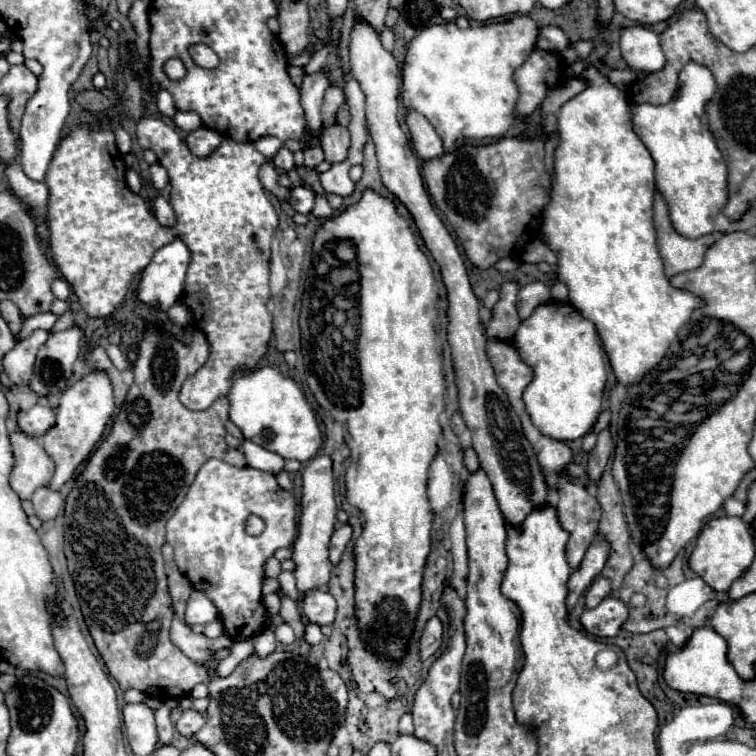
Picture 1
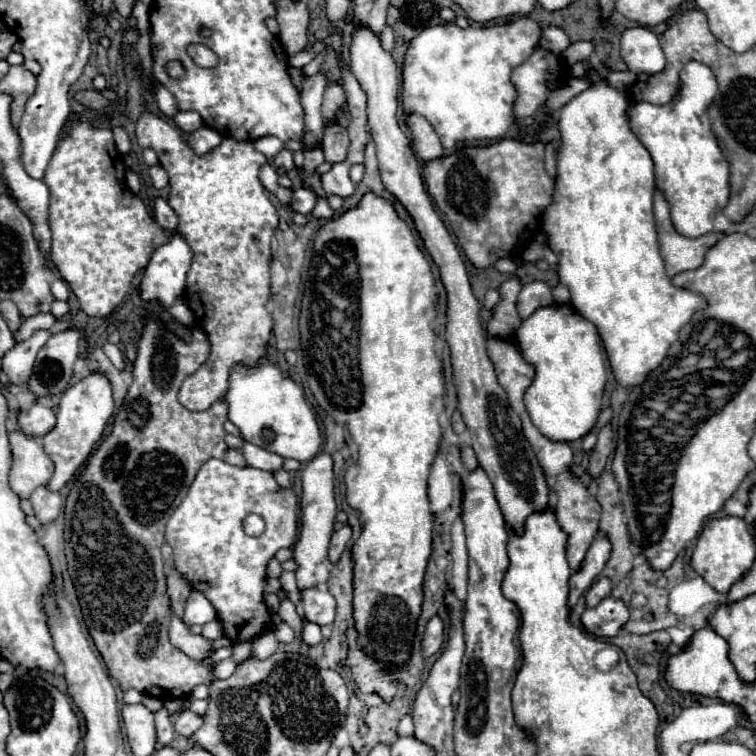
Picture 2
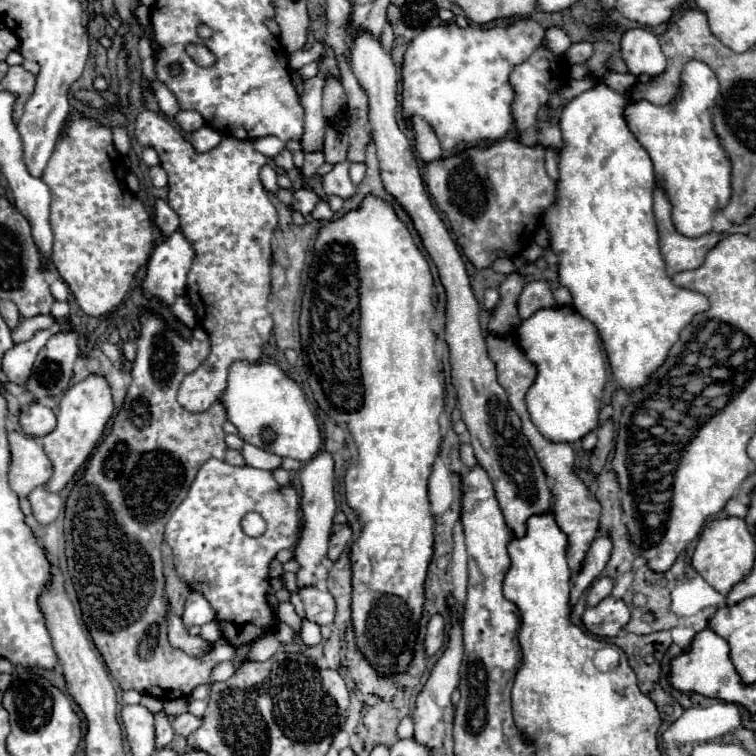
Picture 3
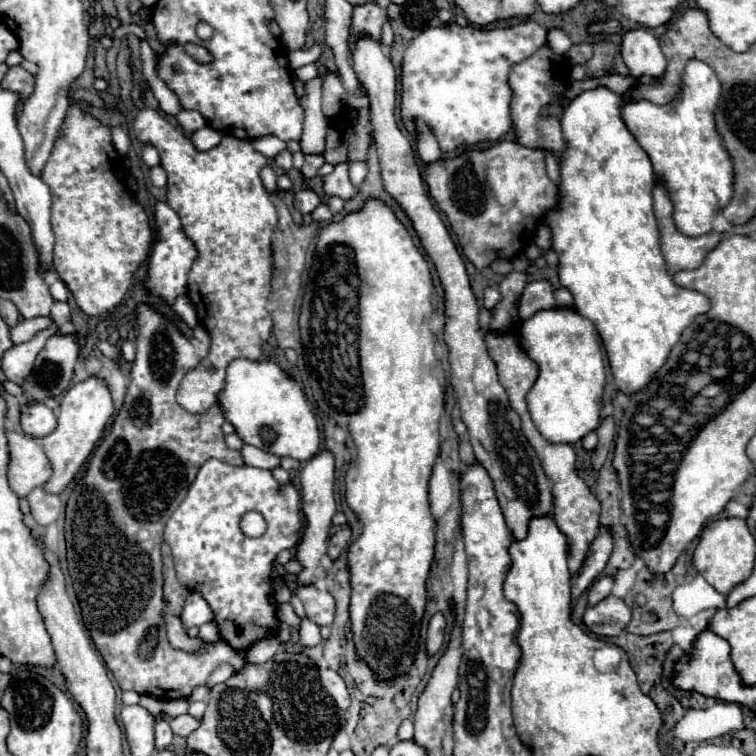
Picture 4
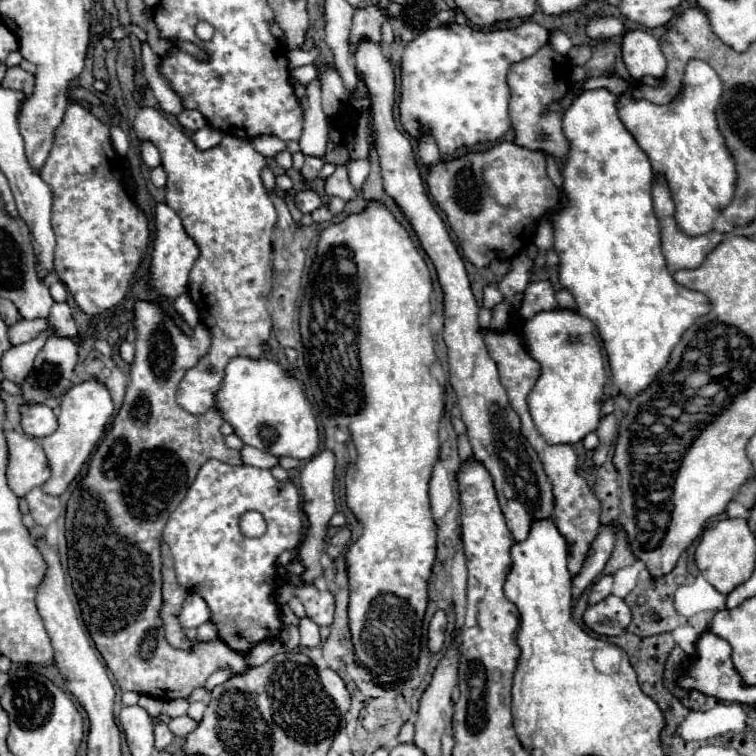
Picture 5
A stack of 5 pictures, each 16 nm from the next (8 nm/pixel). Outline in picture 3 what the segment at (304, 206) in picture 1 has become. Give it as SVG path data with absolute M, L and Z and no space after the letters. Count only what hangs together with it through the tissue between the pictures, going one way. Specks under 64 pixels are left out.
M300 188L300 190L294 190L294 200L292 200L292 208L302 212L304 216L310 214L314 210L314 206L318 204L318 196L308 190L308 188Z

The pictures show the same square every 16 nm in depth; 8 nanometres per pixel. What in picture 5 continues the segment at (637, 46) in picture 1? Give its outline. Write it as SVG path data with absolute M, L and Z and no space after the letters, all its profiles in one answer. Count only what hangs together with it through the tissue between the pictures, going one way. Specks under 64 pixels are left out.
M632 30L624 34L622 58L634 80L640 80L644 74L666 72L666 58L660 50L660 44L646 30Z

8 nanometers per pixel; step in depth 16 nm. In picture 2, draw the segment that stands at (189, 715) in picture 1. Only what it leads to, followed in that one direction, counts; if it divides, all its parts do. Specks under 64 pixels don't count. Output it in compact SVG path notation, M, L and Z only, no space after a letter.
M184 710L182 716L174 722L174 730L182 736L192 736L196 730L202 728L202 724L204 724L204 716L190 712L190 710Z

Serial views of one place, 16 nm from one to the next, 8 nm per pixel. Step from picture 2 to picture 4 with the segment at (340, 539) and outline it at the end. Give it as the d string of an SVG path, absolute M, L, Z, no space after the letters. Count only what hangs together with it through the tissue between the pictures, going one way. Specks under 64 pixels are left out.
M344 526L344 528L340 528L338 532L334 532L332 536L330 536L330 546L328 546L328 556L332 558L332 560L336 560L342 552L344 552L344 548L348 546L348 540L350 540L350 528L348 526Z

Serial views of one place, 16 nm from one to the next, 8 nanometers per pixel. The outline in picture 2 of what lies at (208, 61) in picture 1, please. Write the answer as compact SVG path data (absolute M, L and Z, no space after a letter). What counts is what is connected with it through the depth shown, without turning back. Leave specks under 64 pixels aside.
M204 44L190 45L187 51L194 62L200 67L212 68L218 64L217 56Z

